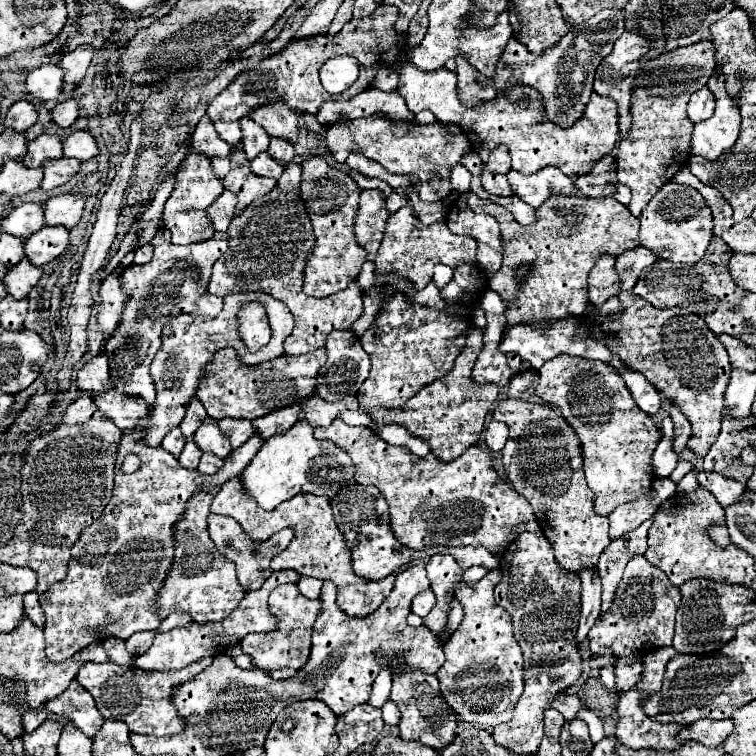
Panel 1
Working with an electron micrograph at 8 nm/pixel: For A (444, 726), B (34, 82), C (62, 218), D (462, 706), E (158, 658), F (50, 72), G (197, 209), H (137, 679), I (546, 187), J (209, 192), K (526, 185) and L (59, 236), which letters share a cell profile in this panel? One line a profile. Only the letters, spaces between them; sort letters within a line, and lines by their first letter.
A
B F
C
D
E
G J
H
I K
L

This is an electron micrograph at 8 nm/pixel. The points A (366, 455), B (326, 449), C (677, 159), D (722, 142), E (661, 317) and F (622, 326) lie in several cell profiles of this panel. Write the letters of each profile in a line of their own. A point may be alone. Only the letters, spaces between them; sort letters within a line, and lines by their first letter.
A
B
C
D
E F

